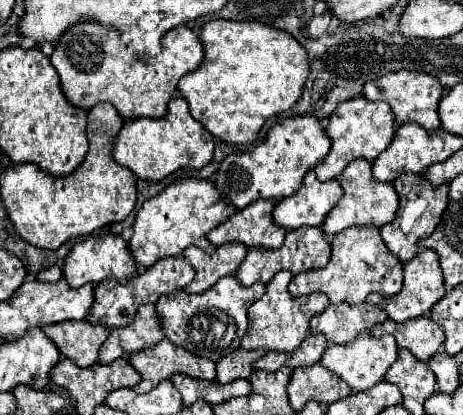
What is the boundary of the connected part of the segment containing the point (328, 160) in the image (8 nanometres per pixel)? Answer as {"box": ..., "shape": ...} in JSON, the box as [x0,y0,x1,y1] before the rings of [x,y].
{"box":[315,97,395,181],"shape":[[[355,97],[355,99],[343,101],[333,111],[327,133],[333,139],[333,147],[327,153],[327,157],[321,163],[317,163],[317,167],[315,167],[315,173],[321,181],[341,177],[343,169],[357,157],[375,161],[379,157],[379,153],[383,153],[387,149],[387,145],[391,143],[391,139],[395,135],[395,117],[387,103],[383,103],[383,101],[375,103],[365,97]]]}

